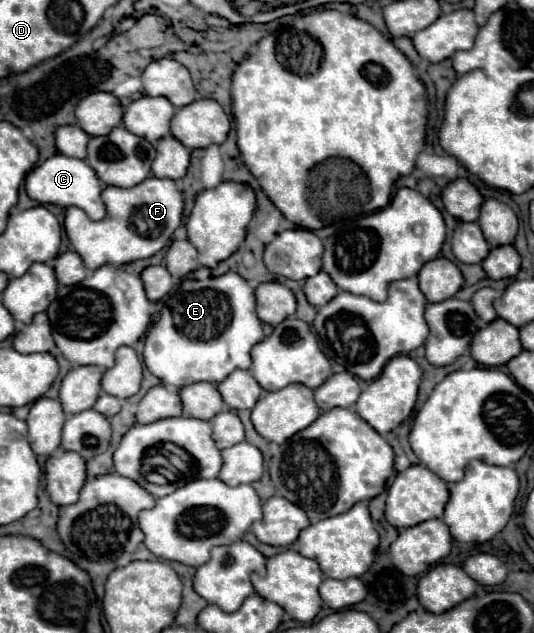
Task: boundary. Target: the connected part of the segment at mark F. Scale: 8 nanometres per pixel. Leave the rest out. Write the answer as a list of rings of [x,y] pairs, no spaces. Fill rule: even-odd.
[[[147,177],[131,189],[107,187],[101,193],[107,215],[101,221],[89,221],[85,213],[77,207],[67,207],[65,211],[65,233],[83,259],[87,271],[95,271],[101,265],[125,265],[137,259],[153,257],[169,241],[173,231],[181,223],[183,215],[183,195],[175,181]]]

